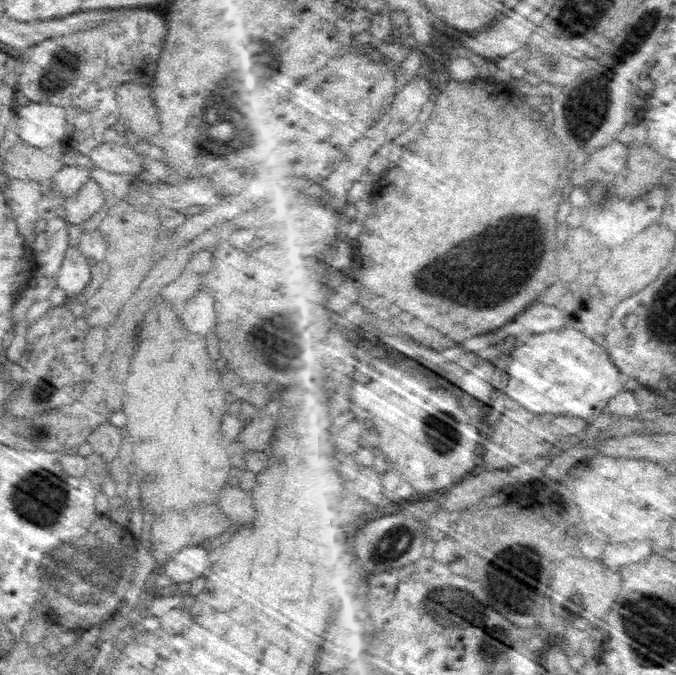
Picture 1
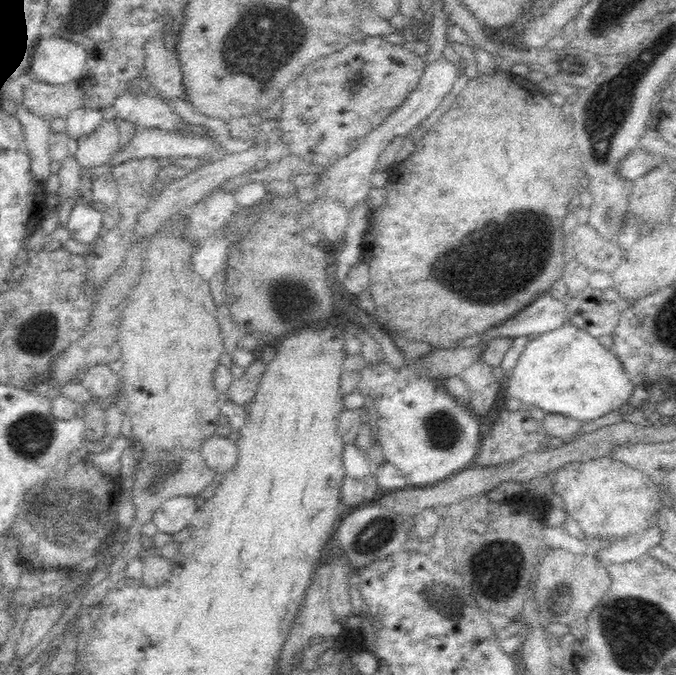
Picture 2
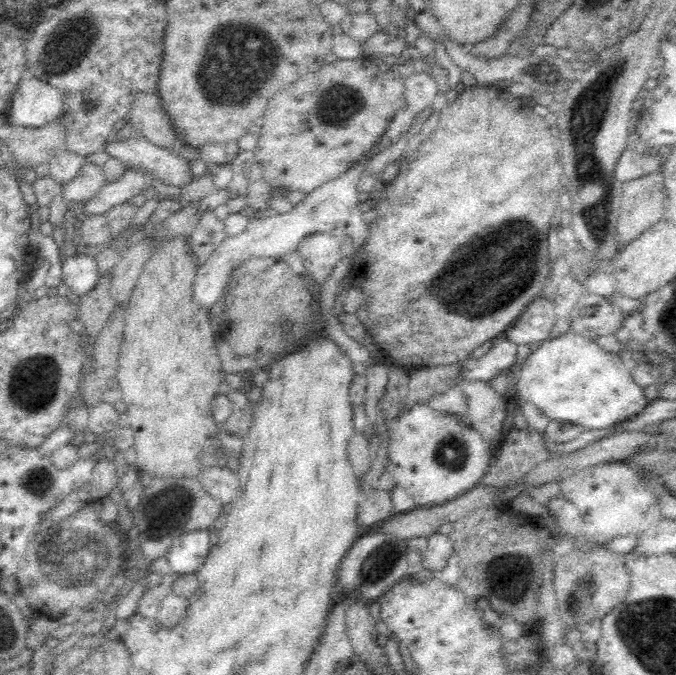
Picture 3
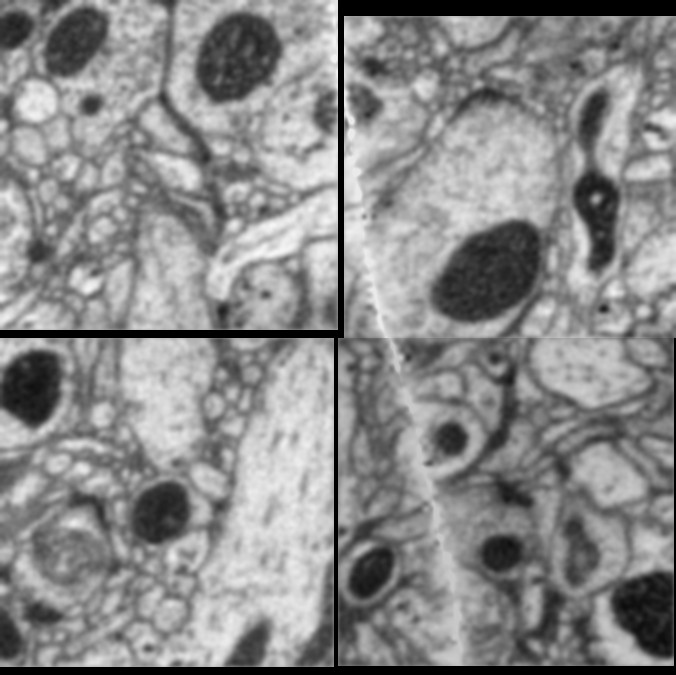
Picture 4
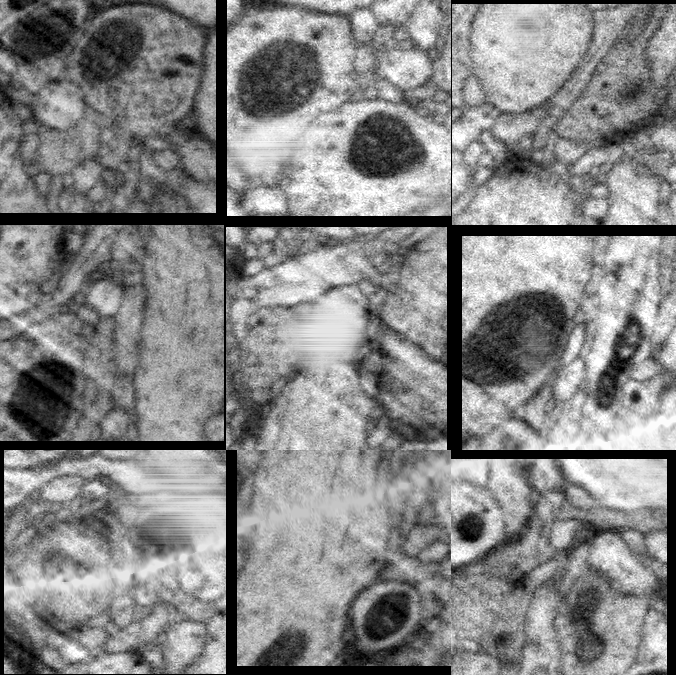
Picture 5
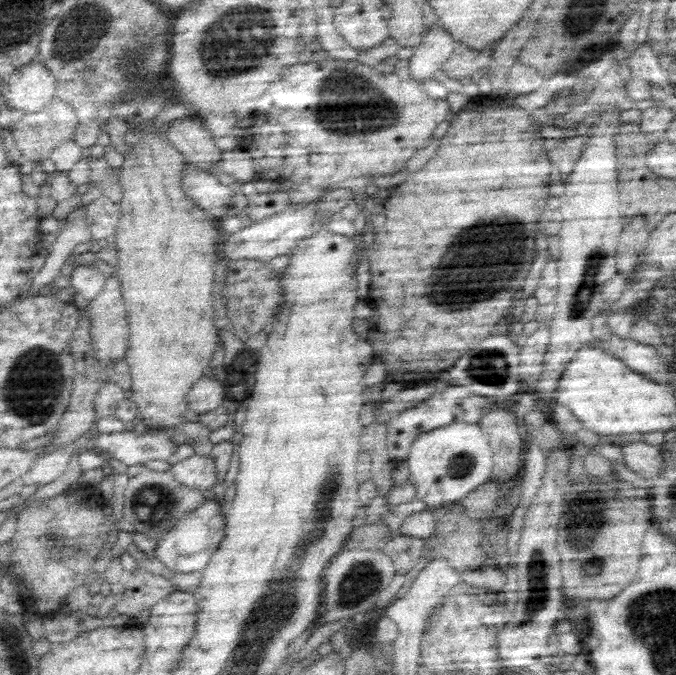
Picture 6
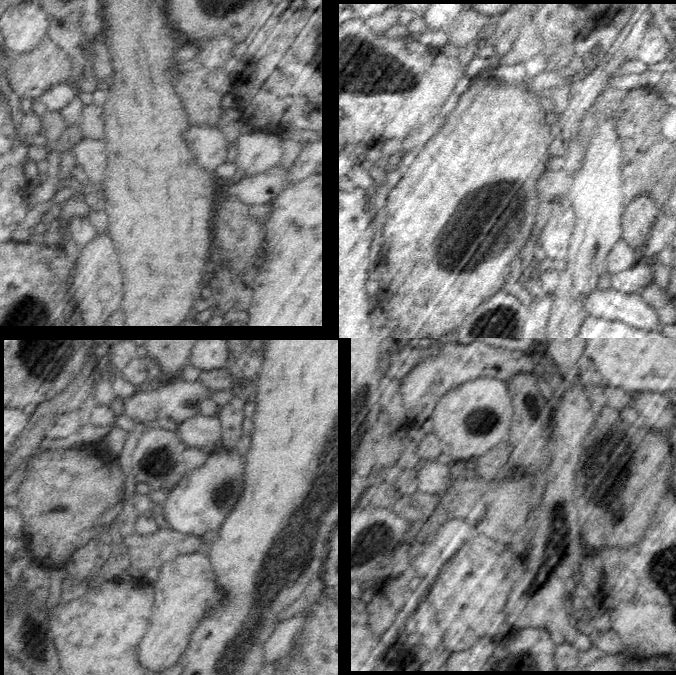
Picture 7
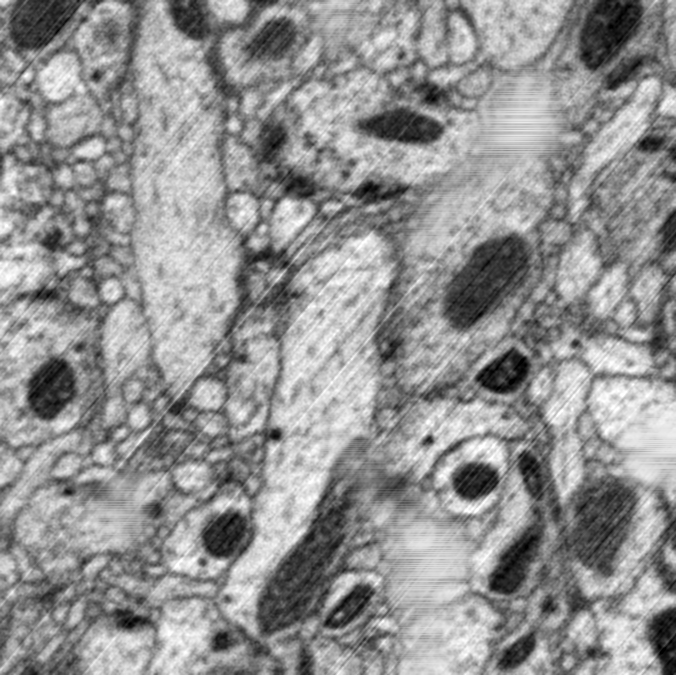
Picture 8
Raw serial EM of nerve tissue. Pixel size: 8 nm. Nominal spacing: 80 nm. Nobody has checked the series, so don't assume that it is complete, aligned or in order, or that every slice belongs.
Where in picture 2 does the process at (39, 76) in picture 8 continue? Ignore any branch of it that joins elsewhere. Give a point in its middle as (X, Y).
(55, 61)

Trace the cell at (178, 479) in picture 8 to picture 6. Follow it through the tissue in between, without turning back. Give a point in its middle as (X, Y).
(199, 472)

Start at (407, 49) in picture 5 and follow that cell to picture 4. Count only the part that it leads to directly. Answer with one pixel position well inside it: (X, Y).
(363, 31)

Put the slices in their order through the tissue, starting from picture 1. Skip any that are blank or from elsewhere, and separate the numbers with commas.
1, 2, 3, 4, 5, 6, 7, 8

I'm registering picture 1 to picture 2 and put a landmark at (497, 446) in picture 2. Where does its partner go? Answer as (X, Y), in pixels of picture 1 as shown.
(501, 450)

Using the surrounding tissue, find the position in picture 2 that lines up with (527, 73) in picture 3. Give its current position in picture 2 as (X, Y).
(549, 62)

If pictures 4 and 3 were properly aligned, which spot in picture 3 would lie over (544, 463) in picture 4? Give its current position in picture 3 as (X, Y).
(548, 483)

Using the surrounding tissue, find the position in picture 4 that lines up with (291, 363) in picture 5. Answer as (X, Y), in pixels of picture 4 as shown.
(280, 319)

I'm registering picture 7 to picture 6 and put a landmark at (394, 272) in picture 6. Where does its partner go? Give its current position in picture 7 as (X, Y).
(402, 235)

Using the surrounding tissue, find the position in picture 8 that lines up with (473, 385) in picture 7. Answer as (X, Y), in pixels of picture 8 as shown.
(468, 444)

